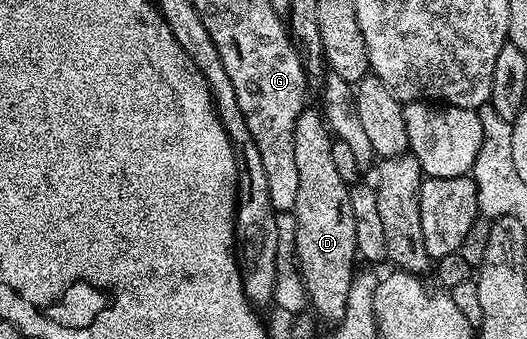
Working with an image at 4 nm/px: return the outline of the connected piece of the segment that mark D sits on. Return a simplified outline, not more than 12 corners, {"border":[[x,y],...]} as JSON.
{"border":[[324,115],[295,122],[293,253],[312,311],[339,322],[359,257]]}

